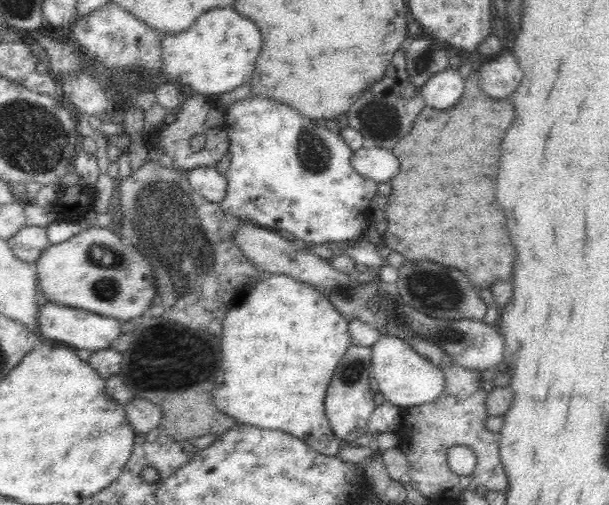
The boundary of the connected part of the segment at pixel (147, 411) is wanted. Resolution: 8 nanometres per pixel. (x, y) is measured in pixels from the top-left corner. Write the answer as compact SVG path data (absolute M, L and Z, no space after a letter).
M134 397L124 405L124 408L129 424L133 426L136 435L149 433L155 427L161 426L160 407L152 401Z

